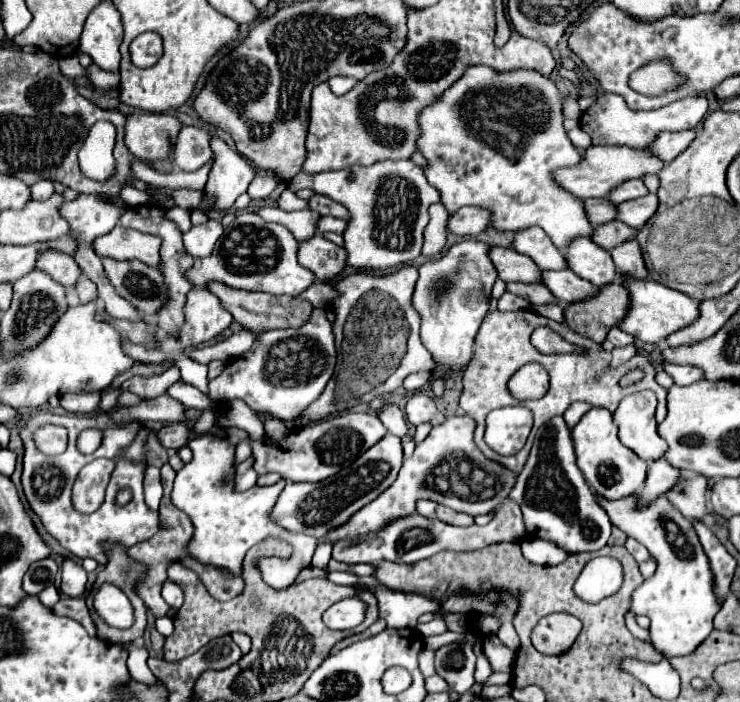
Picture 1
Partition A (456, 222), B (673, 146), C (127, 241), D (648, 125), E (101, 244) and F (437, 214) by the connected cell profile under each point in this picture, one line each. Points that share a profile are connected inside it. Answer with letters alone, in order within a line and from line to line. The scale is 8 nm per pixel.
A
B
C E
D
F

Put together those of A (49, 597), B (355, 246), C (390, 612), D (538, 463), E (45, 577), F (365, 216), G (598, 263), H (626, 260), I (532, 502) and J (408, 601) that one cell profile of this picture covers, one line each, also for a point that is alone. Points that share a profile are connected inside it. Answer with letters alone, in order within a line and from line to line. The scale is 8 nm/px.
A
B F
C J
D I
E
G
H

